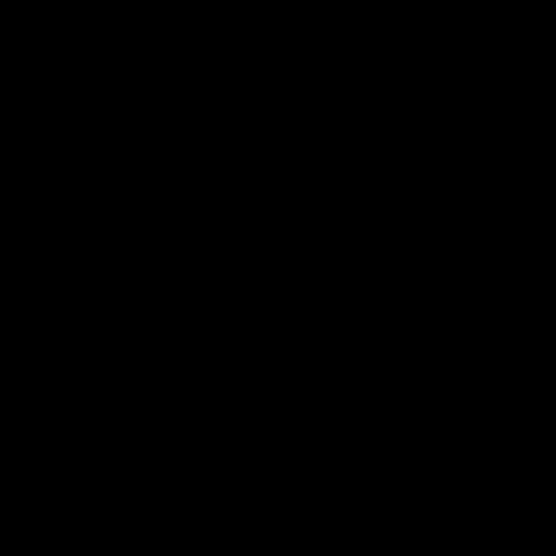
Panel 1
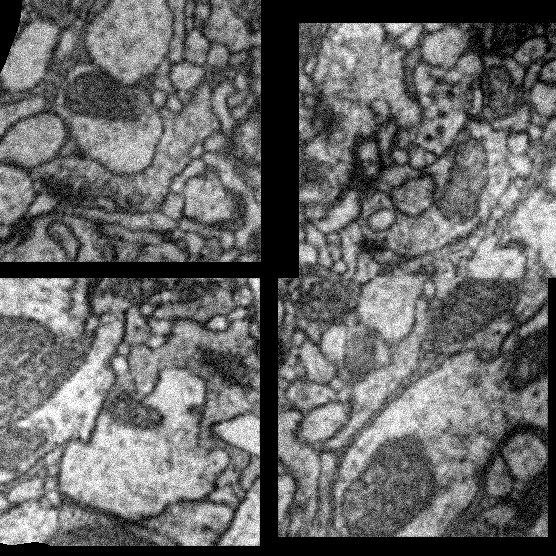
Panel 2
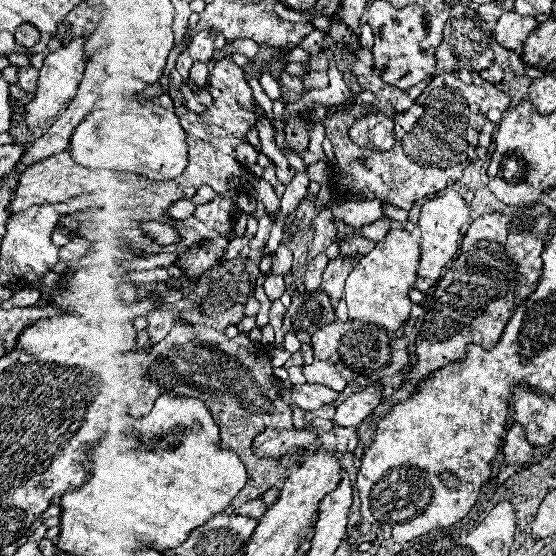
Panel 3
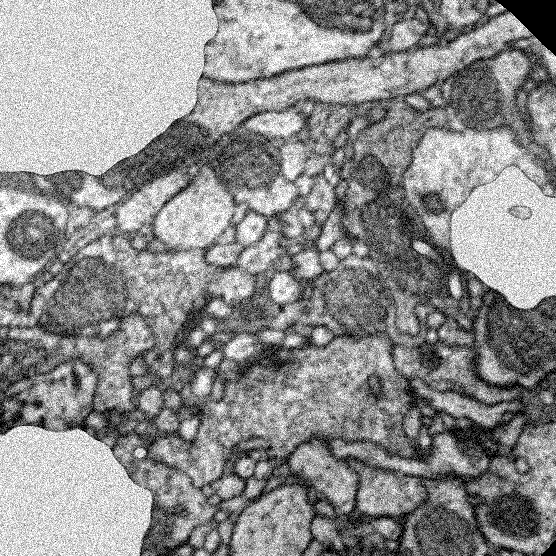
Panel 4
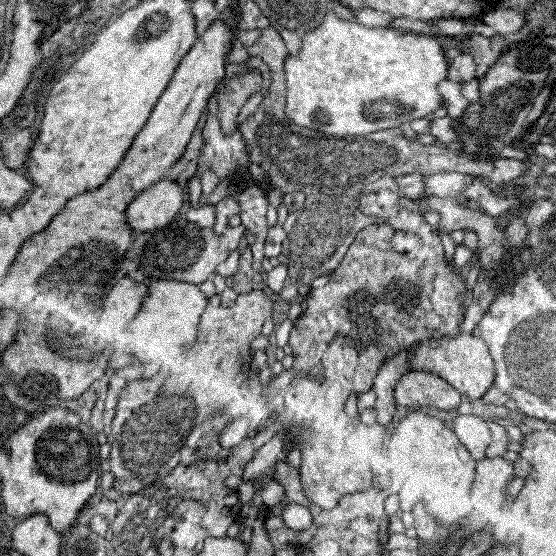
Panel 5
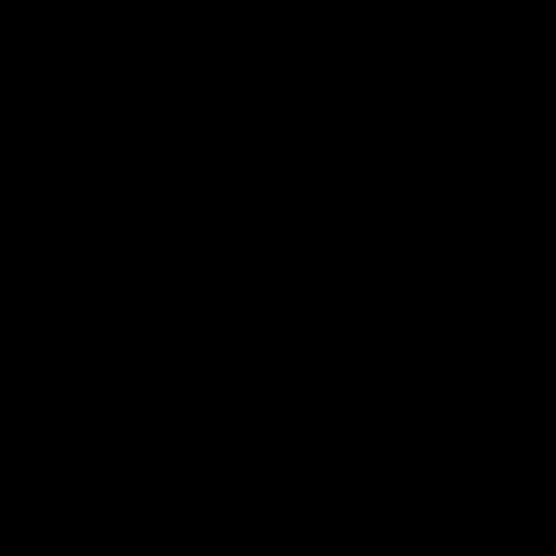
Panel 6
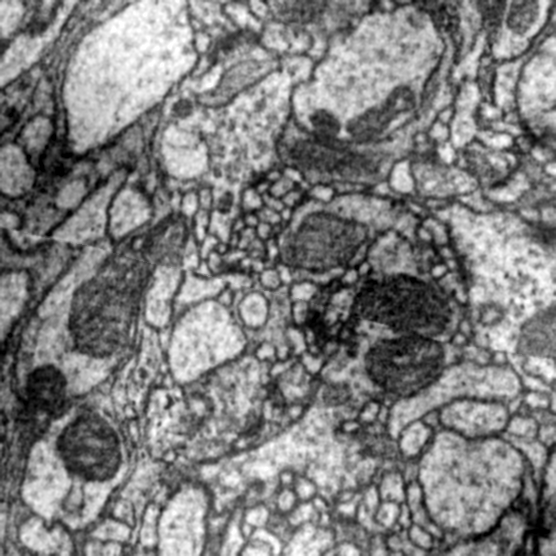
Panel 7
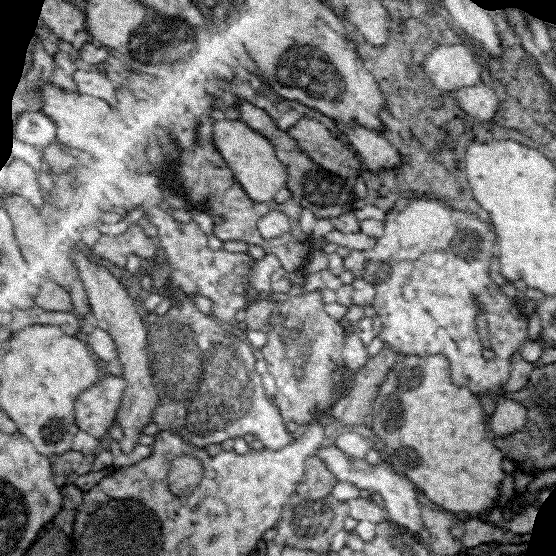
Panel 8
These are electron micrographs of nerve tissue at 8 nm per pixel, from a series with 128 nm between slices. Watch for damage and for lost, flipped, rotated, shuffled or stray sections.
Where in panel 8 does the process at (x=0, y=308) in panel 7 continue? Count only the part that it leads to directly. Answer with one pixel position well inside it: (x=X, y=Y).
(x=371, y=22)

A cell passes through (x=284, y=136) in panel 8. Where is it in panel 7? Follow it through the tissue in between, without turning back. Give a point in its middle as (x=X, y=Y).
(x=203, y=281)

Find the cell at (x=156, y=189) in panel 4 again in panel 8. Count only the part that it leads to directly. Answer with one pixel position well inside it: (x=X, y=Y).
(x=312, y=139)

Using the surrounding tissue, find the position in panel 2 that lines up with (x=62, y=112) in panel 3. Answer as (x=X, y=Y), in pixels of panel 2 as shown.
(x=46, y=69)

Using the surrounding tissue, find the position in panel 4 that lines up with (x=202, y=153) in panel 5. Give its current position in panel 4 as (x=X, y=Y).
(x=321, y=126)

